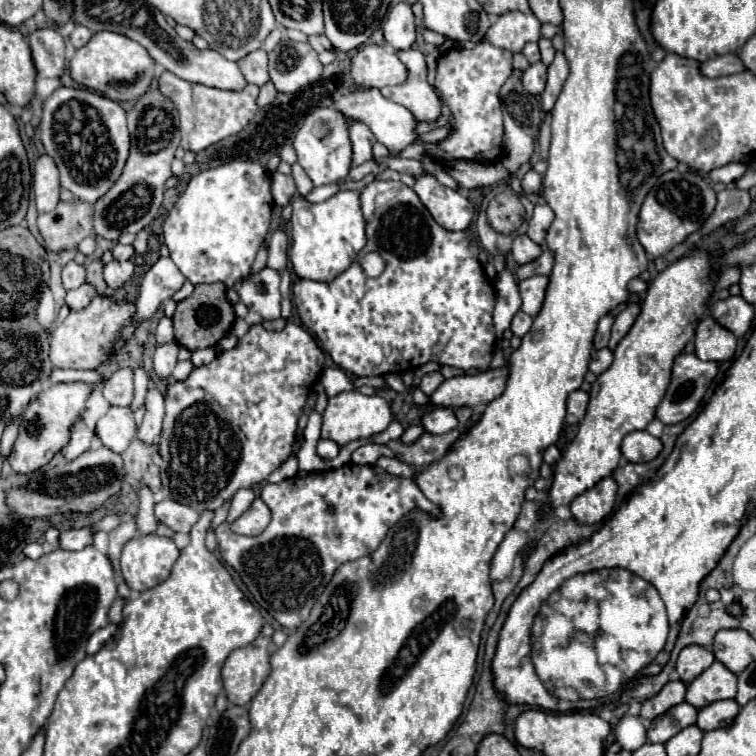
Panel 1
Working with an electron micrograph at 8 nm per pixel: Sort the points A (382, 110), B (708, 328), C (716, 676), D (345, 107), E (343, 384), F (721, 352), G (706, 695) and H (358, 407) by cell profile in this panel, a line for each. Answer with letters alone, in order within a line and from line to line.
A D
B F
C G
E
H

